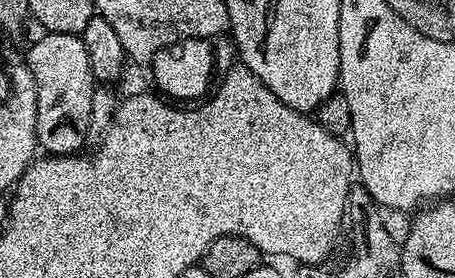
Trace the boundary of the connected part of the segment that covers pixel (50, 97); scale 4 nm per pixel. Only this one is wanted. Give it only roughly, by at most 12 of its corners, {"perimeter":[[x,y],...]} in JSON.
{"perimeter":[[75,34],[40,35],[38,147],[86,145],[95,79]]}

